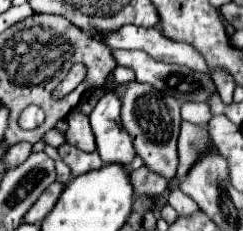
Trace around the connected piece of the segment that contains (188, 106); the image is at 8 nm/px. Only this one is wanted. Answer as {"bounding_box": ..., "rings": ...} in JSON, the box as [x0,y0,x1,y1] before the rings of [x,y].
{"bounding_box":[181,103,213,125],"rings":[[[183,103],[181,117],[185,121],[197,123],[197,125],[207,125],[207,121],[213,117],[213,113],[211,113],[209,105],[205,105],[205,103]]]}

